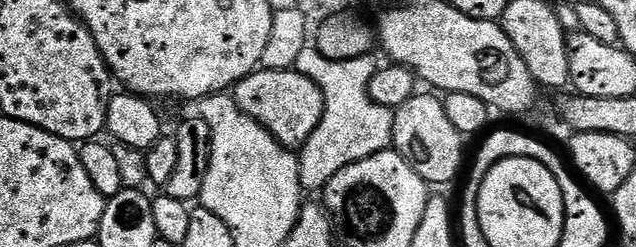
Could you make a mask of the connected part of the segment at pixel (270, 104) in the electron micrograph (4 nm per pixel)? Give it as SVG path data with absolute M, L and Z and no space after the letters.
M259 68L246 78L241 78L233 87L234 103L256 124L260 124L280 145L300 148L316 132L320 116L324 116L324 96L322 89L297 68L290 70L265 70Z

